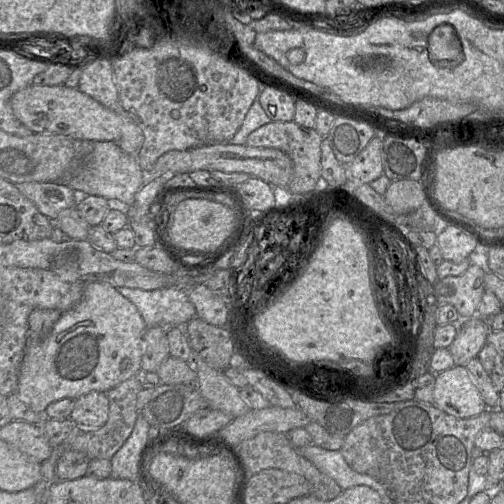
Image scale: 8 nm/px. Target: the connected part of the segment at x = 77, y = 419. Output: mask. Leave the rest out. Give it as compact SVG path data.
M93 390L74 399L69 419L79 429L96 430L105 424L108 413L106 393Z

